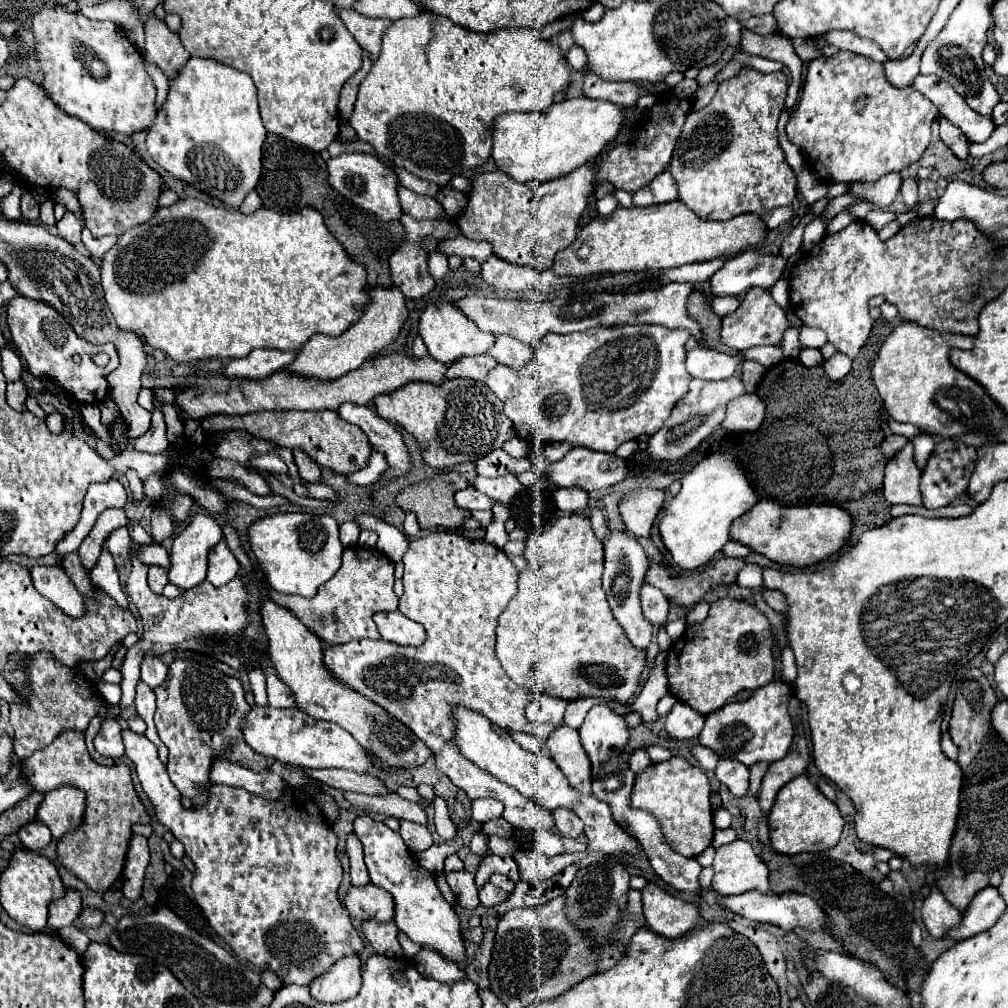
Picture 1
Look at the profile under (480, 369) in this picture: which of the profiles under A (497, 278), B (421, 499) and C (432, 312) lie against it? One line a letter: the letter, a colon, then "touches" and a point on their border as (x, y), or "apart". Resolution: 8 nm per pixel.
A: apart
B: apart
C: touches (466, 355)

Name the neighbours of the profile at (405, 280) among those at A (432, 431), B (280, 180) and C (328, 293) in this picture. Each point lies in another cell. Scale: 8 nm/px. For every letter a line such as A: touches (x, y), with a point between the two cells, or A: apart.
A: apart
B: touches (395, 250)
C: apart

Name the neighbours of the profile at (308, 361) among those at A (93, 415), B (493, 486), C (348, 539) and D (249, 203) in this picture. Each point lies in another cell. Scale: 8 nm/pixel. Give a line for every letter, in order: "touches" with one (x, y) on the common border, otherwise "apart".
A: apart
B: apart
C: apart
D: apart

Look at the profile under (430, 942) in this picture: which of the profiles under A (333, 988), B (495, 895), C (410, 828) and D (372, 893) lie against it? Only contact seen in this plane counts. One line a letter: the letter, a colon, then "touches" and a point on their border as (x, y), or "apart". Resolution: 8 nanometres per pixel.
A: apart
B: apart
C: touches (405, 844)
D: touches (390, 894)

